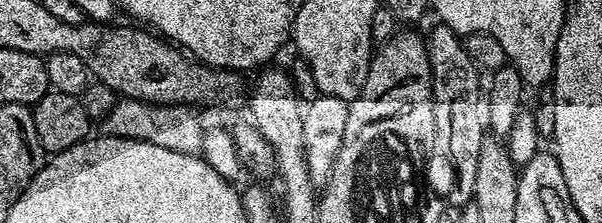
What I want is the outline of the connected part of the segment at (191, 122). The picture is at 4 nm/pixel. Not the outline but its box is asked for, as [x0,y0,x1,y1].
[102,99,205,156]

